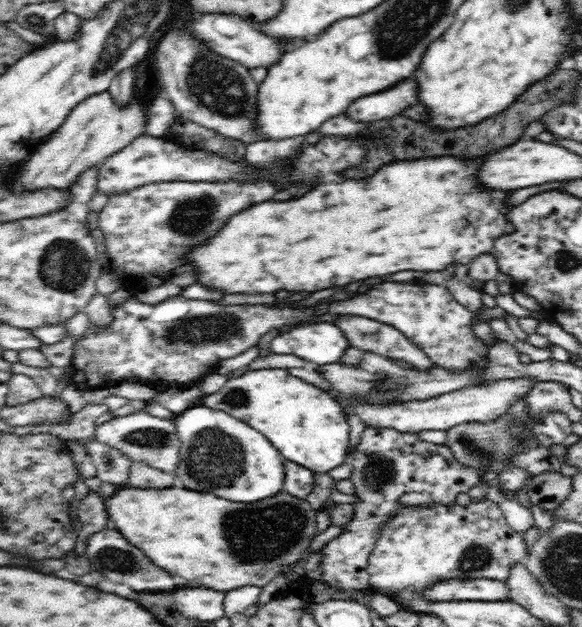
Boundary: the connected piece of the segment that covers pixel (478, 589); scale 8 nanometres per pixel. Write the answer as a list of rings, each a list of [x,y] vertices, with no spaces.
[[[507,579],[441,580],[419,597],[433,601],[489,601],[511,600],[511,587]]]

